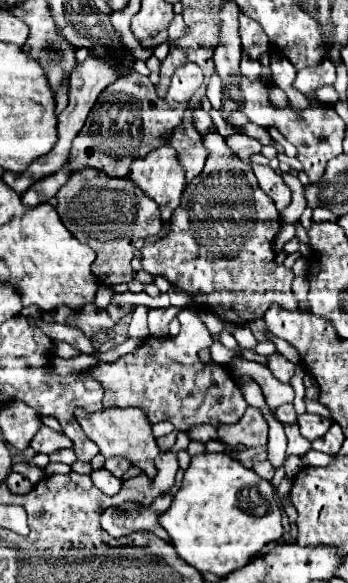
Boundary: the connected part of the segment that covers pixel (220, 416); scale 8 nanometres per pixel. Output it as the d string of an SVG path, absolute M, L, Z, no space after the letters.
M189 308L181 310L177 318L181 322L181 332L175 338L149 336L135 352L125 354L111 364L101 362L95 370L87 372L99 378L105 388L103 408L139 406L147 412L151 424L169 420L177 430L189 430L199 424L219 426L237 422L247 408L243 392L225 366L211 364L209 368L197 356L201 348L209 348L213 342L207 326L199 314Z

